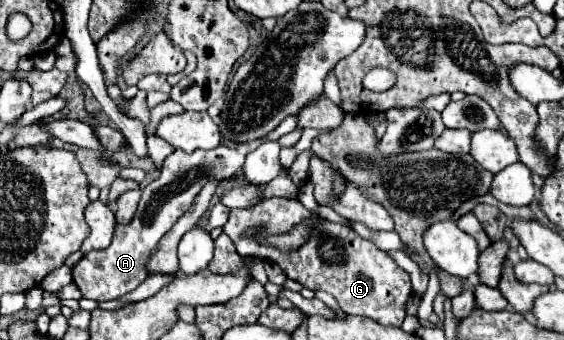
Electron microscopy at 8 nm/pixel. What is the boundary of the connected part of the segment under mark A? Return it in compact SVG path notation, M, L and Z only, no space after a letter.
M263 139L237 145L235 149L229 149L227 145L219 145L215 149L197 149L195 153L179 153L173 151L161 169L161 175L151 181L141 195L139 207L131 219L131 223L115 225L113 241L105 251L91 251L87 253L75 267L73 267L73 283L81 289L83 297L95 299L95 301L107 301L123 297L125 293L133 291L143 279L147 279L147 261L151 257L151 251L159 243L159 239L171 229L171 225L185 213L185 209L191 207L191 201L195 193L207 183L207 179L229 179L235 171L243 167L245 155L253 151Z

